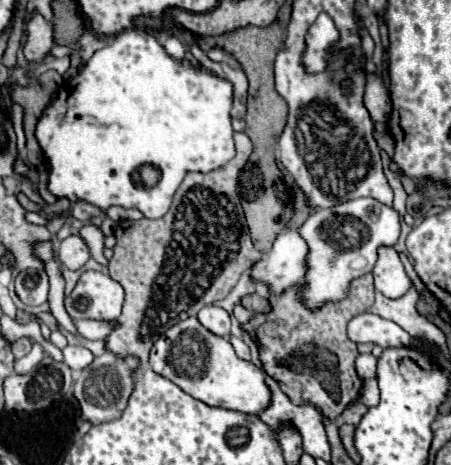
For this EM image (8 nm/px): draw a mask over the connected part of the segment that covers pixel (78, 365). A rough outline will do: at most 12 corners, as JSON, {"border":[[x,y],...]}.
{"border":[[68,345],[62,349],[64,363],[82,371],[94,359],[86,347]]}

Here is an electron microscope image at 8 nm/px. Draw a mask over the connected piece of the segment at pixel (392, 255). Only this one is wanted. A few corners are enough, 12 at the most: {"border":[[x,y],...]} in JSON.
{"border":[[380,247],[374,287],[390,299],[412,287],[394,247]]}

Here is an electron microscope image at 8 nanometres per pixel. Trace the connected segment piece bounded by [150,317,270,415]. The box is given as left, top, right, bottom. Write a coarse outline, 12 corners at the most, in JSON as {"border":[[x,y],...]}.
{"border":[[188,317],[150,367],[206,405],[258,415],[264,373]]}

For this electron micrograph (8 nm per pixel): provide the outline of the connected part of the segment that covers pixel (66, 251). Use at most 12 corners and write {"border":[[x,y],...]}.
{"border":[[80,237],[58,245],[60,265],[78,271],[90,259]]}

